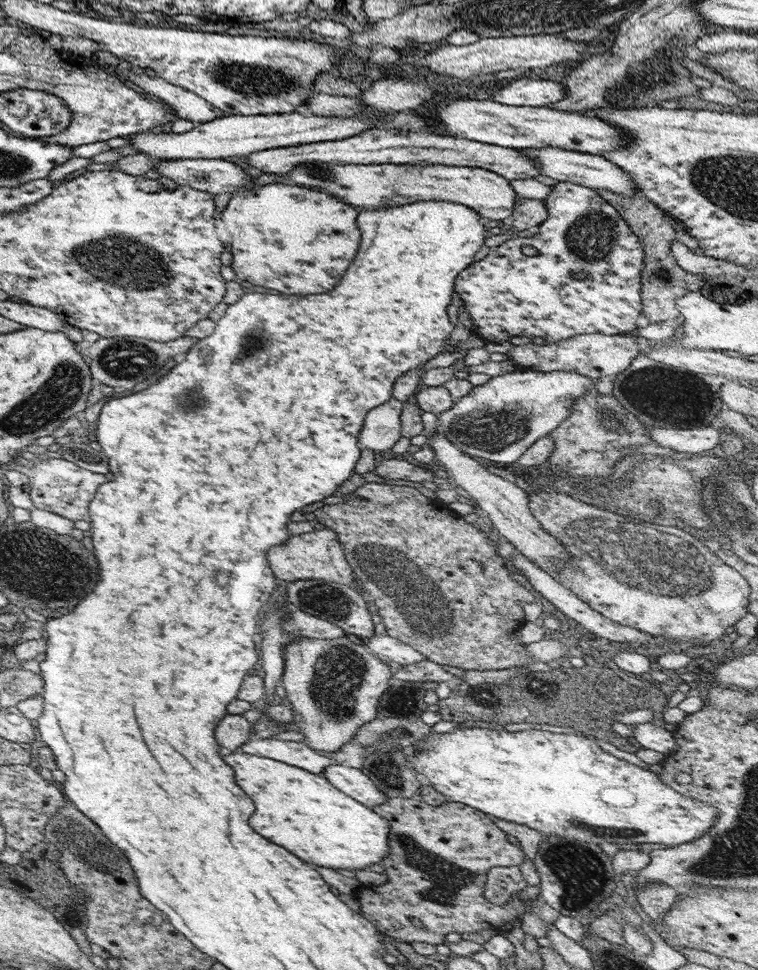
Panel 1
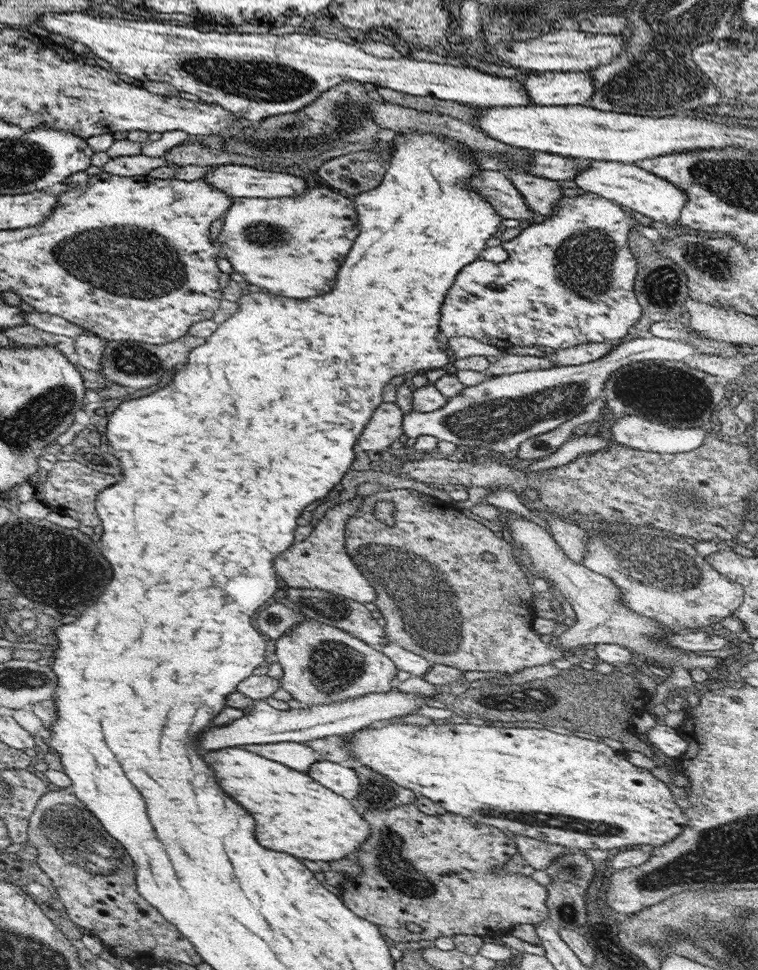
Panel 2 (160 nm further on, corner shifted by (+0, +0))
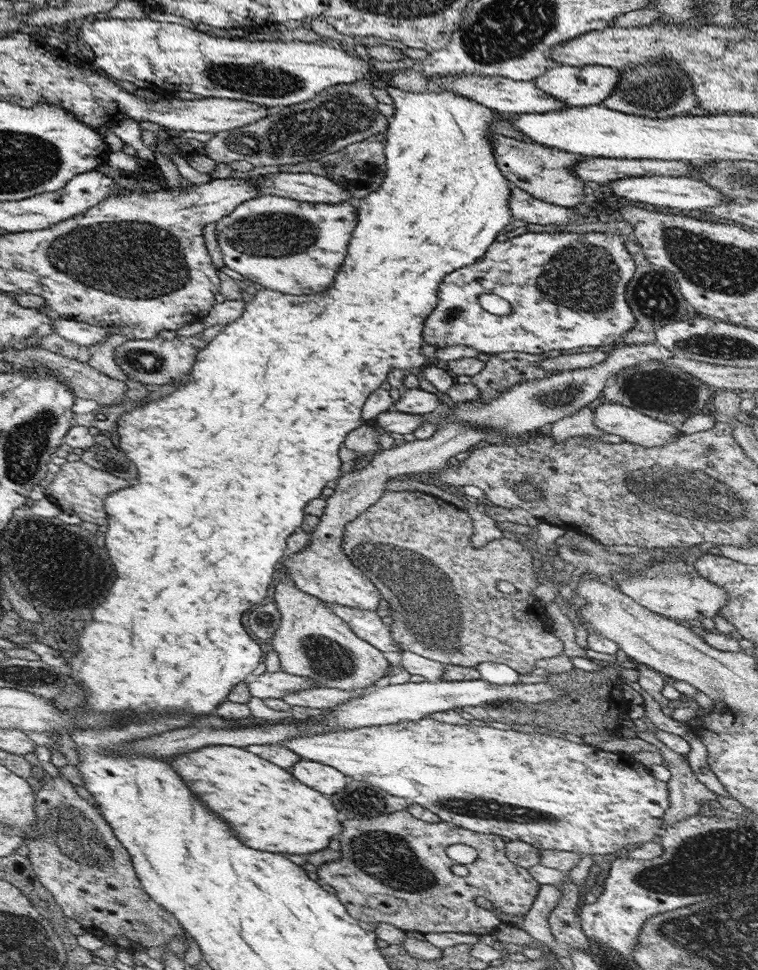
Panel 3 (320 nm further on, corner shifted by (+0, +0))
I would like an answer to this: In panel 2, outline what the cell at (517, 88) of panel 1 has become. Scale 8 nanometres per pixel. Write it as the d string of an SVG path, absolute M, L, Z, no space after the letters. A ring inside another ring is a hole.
M553 71L534 73L522 82L533 105L587 105L594 84L587 71Z

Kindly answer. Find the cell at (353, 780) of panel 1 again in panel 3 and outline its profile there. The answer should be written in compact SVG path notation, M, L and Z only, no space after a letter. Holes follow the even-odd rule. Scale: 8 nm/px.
M299 759L299 762L291 766L288 771L301 784L305 784L305 786L327 796L343 790L347 784L347 777L344 774L332 766L311 760Z

